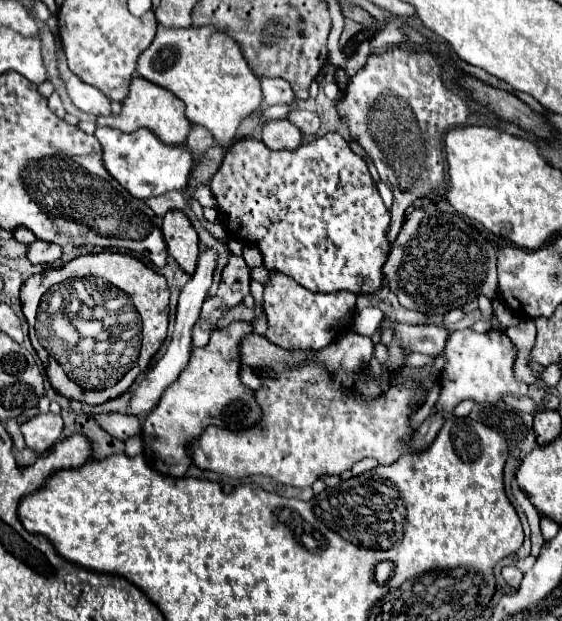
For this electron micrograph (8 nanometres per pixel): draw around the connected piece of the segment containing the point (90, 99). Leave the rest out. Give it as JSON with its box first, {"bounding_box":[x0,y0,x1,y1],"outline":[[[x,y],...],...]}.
{"bounding_box":[57,53,111,117],"outline":[[[57,53],[57,63],[59,63],[59,71],[61,71],[61,77],[67,85],[71,101],[85,113],[109,117],[111,115],[111,101],[99,89],[95,89],[93,85],[83,83],[77,75],[73,75],[61,53]]]}

